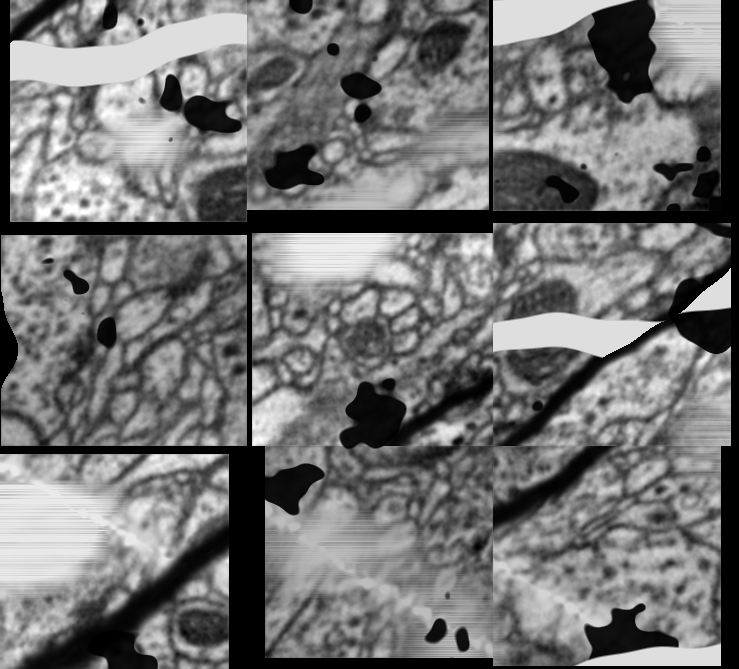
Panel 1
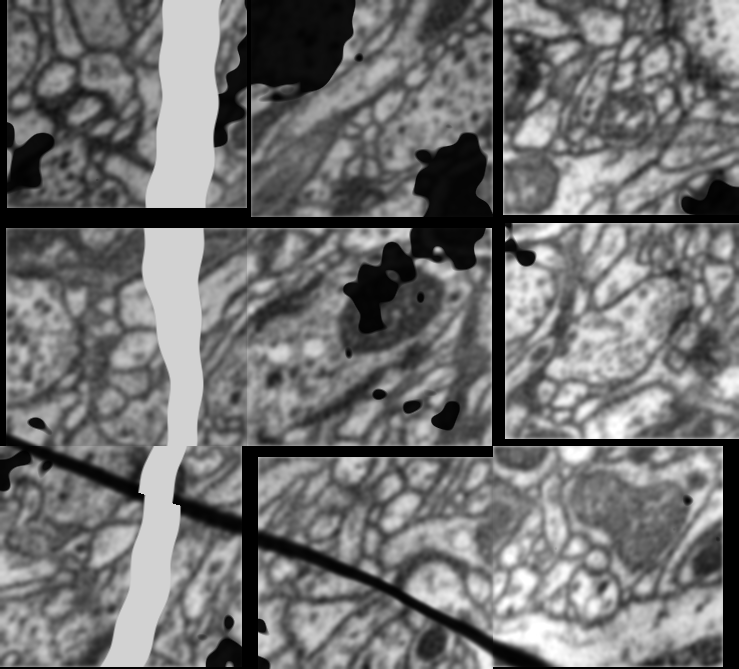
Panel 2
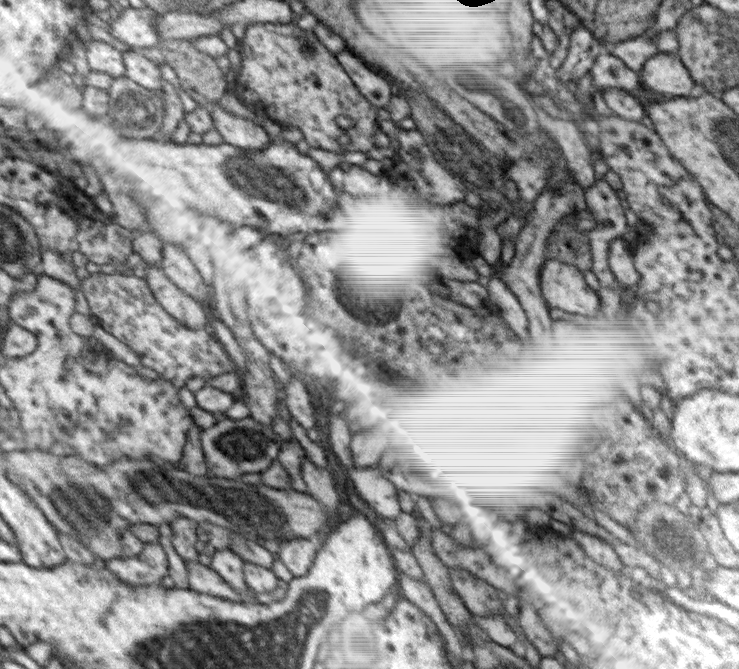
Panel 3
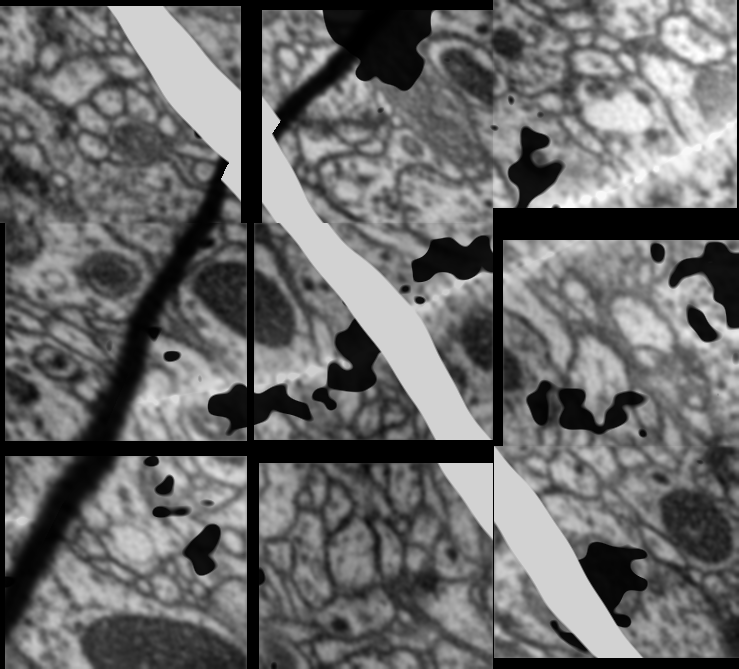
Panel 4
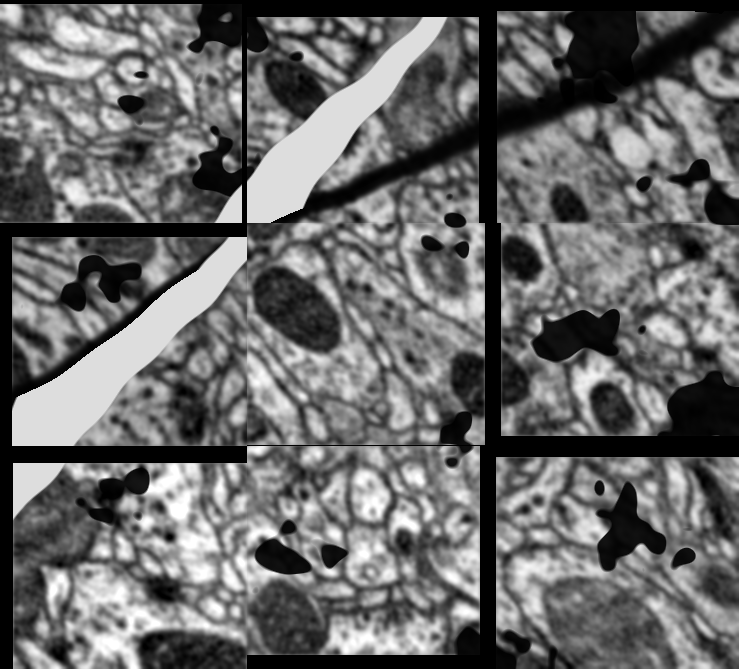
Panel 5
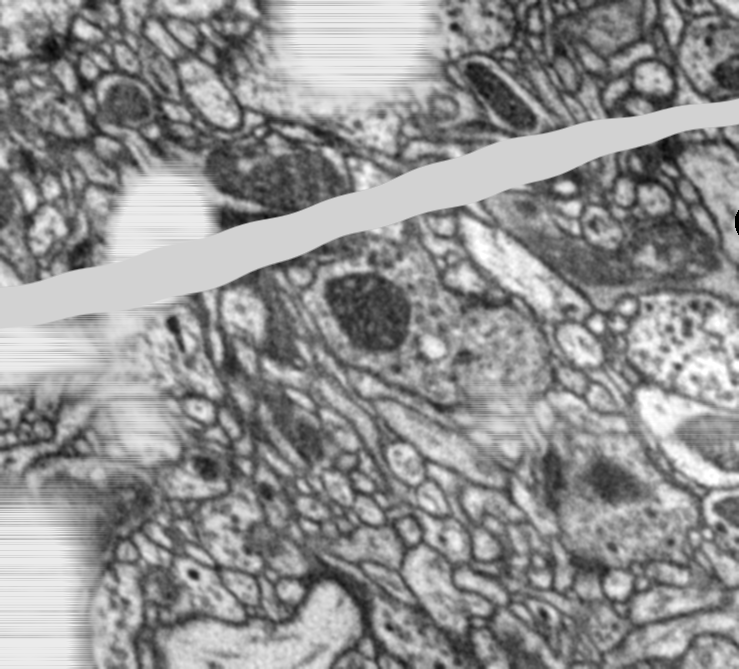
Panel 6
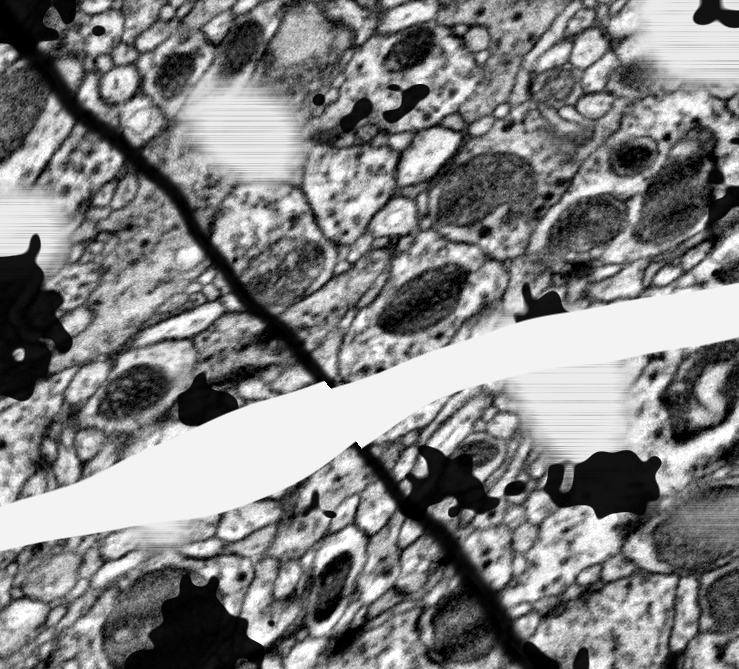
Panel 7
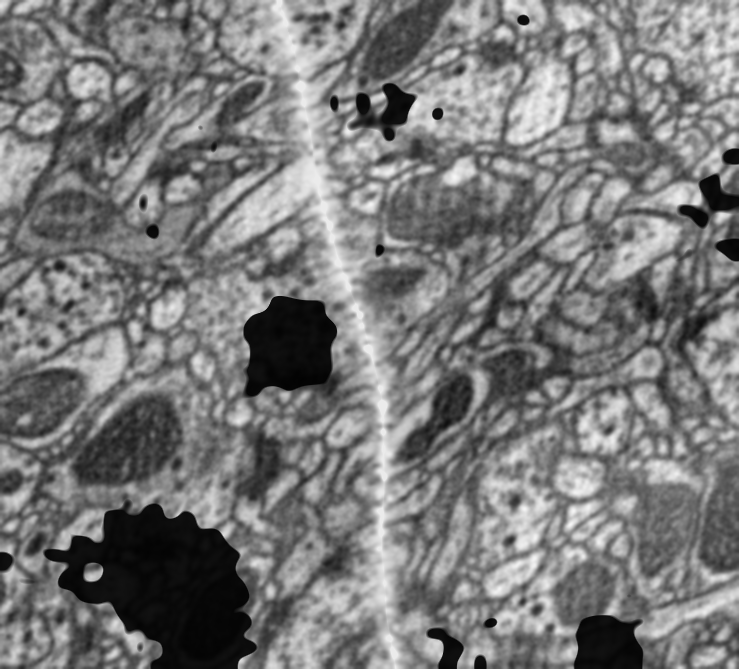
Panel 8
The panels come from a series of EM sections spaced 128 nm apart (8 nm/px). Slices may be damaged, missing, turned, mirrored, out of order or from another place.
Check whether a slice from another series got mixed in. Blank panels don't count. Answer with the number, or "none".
none

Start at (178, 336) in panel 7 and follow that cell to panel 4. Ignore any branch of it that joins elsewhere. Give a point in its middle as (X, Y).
(514, 293)

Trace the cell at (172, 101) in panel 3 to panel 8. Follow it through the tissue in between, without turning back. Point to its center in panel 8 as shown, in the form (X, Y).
(584, 90)

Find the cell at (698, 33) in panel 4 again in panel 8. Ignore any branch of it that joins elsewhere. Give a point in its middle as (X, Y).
(89, 80)

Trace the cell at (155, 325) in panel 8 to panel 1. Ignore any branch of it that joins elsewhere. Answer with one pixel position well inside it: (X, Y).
(162, 368)

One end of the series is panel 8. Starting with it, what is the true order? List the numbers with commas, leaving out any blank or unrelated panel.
8, 6, 2, 3, 1, 4, 5, 7

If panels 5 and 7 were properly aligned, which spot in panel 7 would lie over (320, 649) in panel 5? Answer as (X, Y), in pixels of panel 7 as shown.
(436, 647)

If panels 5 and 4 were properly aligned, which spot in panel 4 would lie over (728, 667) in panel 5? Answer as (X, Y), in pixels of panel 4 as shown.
(706, 606)

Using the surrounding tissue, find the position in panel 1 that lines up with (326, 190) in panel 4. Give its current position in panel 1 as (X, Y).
(424, 195)

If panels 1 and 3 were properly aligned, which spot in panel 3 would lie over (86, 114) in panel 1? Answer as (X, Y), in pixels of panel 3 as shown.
(404, 571)

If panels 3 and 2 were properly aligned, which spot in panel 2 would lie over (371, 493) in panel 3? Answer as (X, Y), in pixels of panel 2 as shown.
(398, 513)

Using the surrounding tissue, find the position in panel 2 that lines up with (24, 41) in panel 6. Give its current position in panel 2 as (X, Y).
(730, 68)

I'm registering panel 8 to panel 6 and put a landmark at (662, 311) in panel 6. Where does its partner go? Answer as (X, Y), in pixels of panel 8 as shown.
(80, 275)

